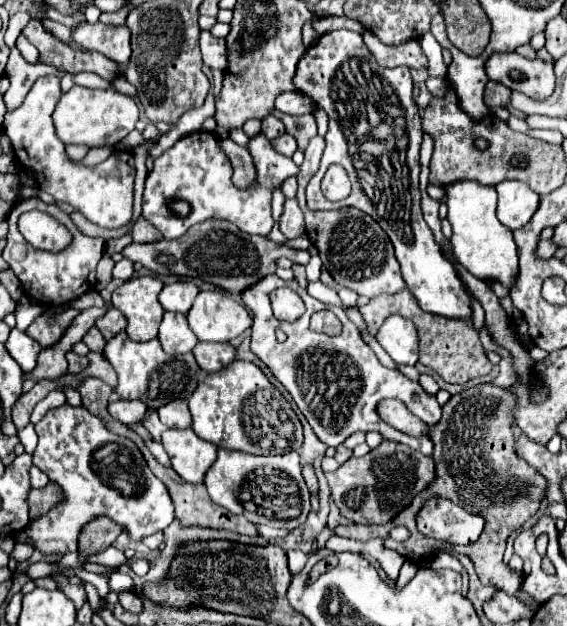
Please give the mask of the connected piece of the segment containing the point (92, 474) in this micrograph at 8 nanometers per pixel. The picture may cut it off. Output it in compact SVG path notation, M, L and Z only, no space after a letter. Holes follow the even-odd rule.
M67 403L49 409L35 425L35 431L39 443L33 453L33 465L63 491L63 499L49 513L25 527L33 547L43 555L75 553L79 533L99 517L121 525L133 541L163 531L175 519L167 487L151 473L139 447L131 439L111 433L95 415L87 413L87 409ZM109 443L113 443L113 453L97 459L97 451Z

